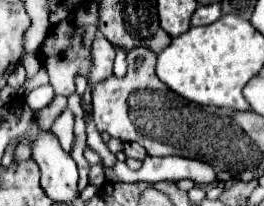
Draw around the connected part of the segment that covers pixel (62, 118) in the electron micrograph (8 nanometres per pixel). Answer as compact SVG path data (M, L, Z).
M64 110L56 118L56 122L52 126L52 132L58 136L62 148L66 152L70 152L72 150L72 144L74 144L74 114L70 110Z

